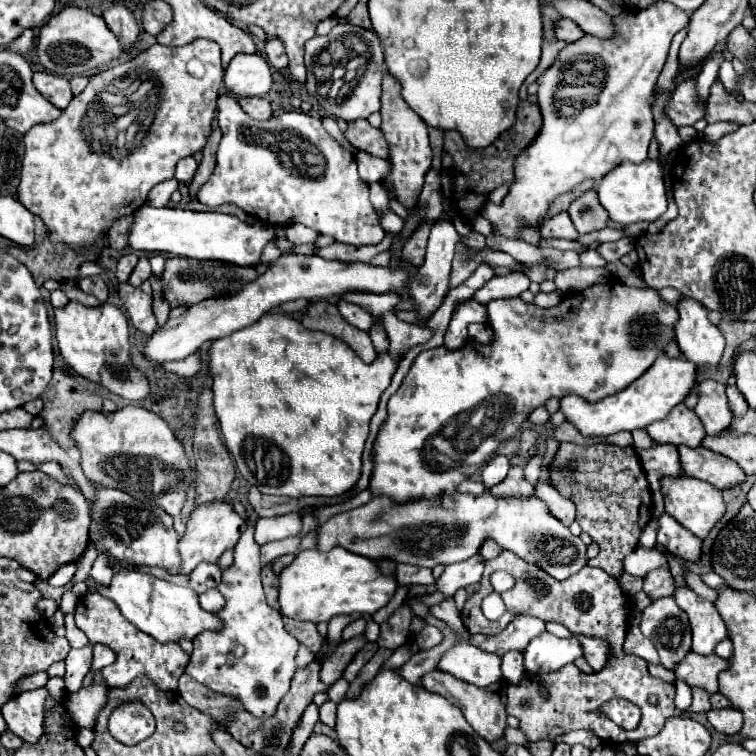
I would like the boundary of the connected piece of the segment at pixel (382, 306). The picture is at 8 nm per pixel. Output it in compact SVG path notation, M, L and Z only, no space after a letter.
M348 292L342 296L348 302L354 302L358 306L362 306L364 310L370 310L374 316L382 318L384 312L394 310L394 306L400 302L400 296L394 292L388 294L360 294L360 292Z

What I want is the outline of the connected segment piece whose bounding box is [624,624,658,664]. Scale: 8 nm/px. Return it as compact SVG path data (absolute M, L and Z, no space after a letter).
M631 624L628 628L626 642L624 642L624 650L630 652L630 654L642 654L644 660L658 664L656 648L652 646L652 642L648 638L644 638L638 624Z

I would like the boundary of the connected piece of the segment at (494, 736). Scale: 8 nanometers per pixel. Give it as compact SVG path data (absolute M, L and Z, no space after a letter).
M440 670L428 672L428 674L422 678L420 684L424 686L424 690L434 692L434 694L440 694L440 696L448 698L454 706L458 706L460 712L464 714L466 722L468 722L468 724L476 730L476 734L480 734L486 742L492 744L492 742L498 742L498 740L504 738L504 730L508 728L508 724L506 724L506 718L508 718L508 714L506 714L506 688L508 688L508 684L500 682L500 684L492 684L492 686L488 686L488 688L478 688L478 686L472 686L472 684L468 684L468 682L460 682L460 680L452 678L450 674L444 674L444 672L440 672Z

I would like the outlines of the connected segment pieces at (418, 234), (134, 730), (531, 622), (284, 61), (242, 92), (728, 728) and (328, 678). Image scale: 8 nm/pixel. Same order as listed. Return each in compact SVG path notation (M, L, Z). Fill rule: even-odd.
M424 220L416 232L412 234L412 238L404 244L402 248L402 260L410 262L412 266L420 266L424 262L424 254L426 254L426 242L428 242L428 232L434 226L434 220Z
M140 702L122 704L110 716L110 734L124 744L138 744L154 732L154 716Z
M518 616L514 622L510 622L510 626L500 632L498 636L485 636L483 634L474 634L470 640L472 644L486 652L494 652L498 656L506 654L508 650L524 650L528 646L528 642L542 634L544 622L532 616Z
M268 40L264 52L266 52L270 66L274 66L276 70L284 70L288 66L288 58L286 58L286 52L280 40Z
M238 54L224 72L224 84L236 98L266 96L272 88L272 72L262 56Z
M724 708L724 710L710 710L708 712L708 722L714 730L718 730L722 734L728 734L728 736L734 736L742 730L744 718L742 718L740 710Z
M364 635L354 637L349 641L339 644L336 651L322 663L320 679L324 684L331 685L338 680L348 664L353 660L353 656L366 644Z

